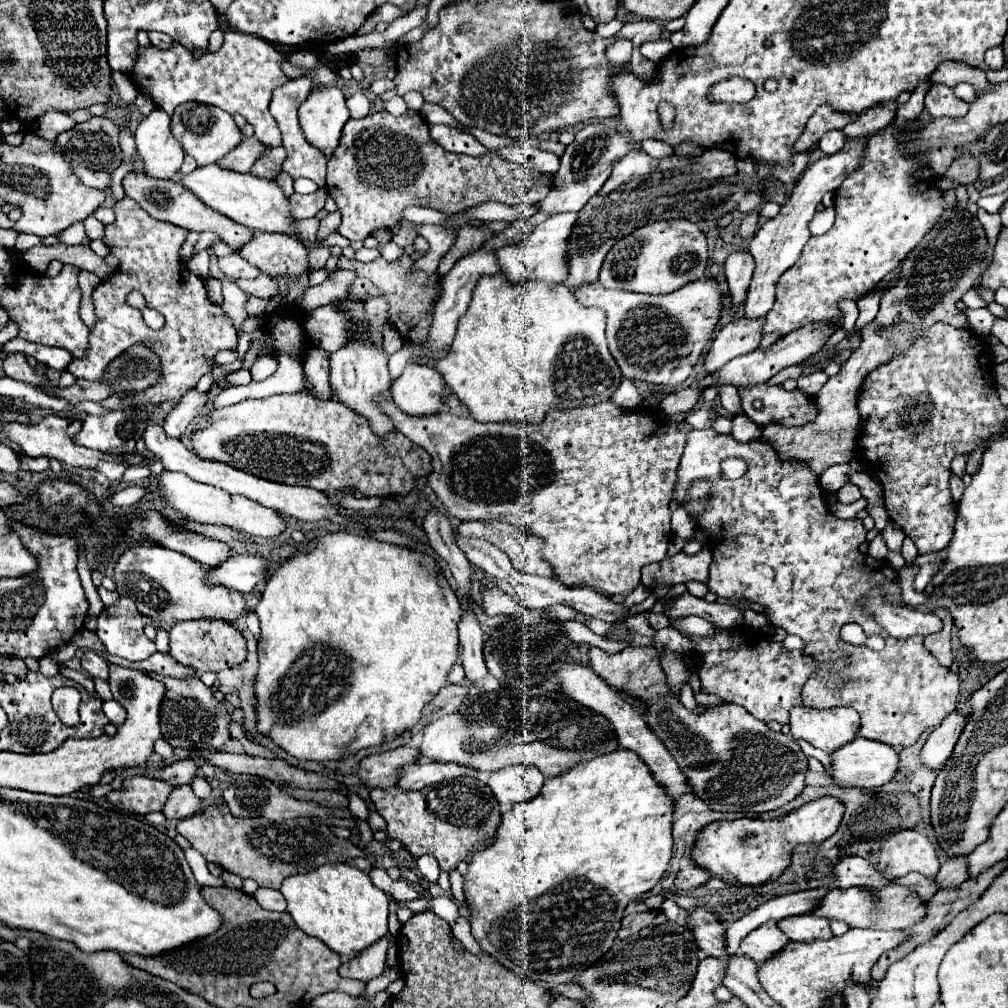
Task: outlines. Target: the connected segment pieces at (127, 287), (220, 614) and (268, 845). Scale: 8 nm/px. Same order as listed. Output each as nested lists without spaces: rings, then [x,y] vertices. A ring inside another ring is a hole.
[[[123,198],[115,204],[115,222],[113,224],[107,224],[105,226],[105,238],[103,242],[107,244],[109,252],[119,260],[119,268],[115,270],[115,276],[111,276],[109,280],[101,282],[95,292],[93,292],[93,302],[95,302],[95,314],[97,314],[97,322],[95,326],[91,328],[89,332],[89,348],[87,348],[87,354],[83,358],[75,358],[67,370],[77,376],[77,378],[87,378],[87,380],[103,380],[103,374],[107,370],[107,366],[113,362],[113,358],[117,358],[119,354],[123,354],[129,346],[135,346],[135,344],[143,344],[147,346],[149,350],[153,350],[161,364],[159,364],[159,382],[147,390],[135,390],[135,392],[119,392],[117,396],[121,396],[123,402],[127,404],[143,404],[143,406],[153,406],[153,404],[159,404],[163,400],[179,400],[187,390],[191,390],[199,378],[203,374],[207,374],[211,370],[211,366],[205,362],[205,356],[215,356],[219,350],[223,348],[237,348],[237,332],[231,324],[231,318],[225,314],[225,310],[217,304],[213,304],[207,296],[207,290],[205,290],[205,282],[191,274],[191,270],[187,270],[187,264],[183,262],[183,258],[179,256],[179,250],[187,238],[187,230],[183,230],[181,226],[175,226],[175,224],[167,224],[167,222],[161,222],[161,220],[155,220],[151,218],[135,200],[131,198]],[[131,290],[139,290],[145,300],[147,300],[147,306],[149,308],[155,308],[159,310],[163,316],[165,316],[165,326],[161,330],[151,330],[141,312],[131,308],[125,298]]]
[[[137,544],[137,546],[127,548],[115,564],[117,592],[121,596],[129,596],[137,604],[139,612],[153,618],[157,626],[173,626],[175,622],[193,620],[193,618],[225,618],[229,622],[235,622],[243,614],[243,608],[245,608],[241,594],[225,586],[207,586],[203,582],[203,574],[205,574],[205,568],[197,564],[193,558],[173,552],[169,548],[163,548],[163,546],[149,546],[149,544]]]
[[[223,800],[179,820],[177,832],[185,836],[207,862],[219,864],[223,870],[241,878],[253,878],[263,888],[279,888],[287,876],[311,872],[329,862],[347,862],[349,858],[365,856],[365,852],[349,840],[337,838],[329,826],[313,826],[307,818],[295,818],[281,824],[271,824],[263,818],[239,820],[231,816]]]

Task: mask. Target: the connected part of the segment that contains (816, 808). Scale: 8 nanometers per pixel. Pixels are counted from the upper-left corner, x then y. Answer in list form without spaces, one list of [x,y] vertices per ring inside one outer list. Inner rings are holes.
[[[827,796],[807,802],[781,818],[737,818],[711,822],[699,830],[691,850],[691,860],[711,876],[721,878],[725,884],[765,884],[781,876],[781,872],[789,866],[791,850],[797,844],[819,844],[833,836],[841,822],[841,816],[843,804],[837,798]]]

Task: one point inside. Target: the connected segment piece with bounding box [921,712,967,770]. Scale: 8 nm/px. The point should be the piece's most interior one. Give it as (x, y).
(938, 746)

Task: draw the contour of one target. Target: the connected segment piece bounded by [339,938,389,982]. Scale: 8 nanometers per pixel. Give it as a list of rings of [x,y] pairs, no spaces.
[[[381,938],[379,942],[375,942],[375,946],[369,946],[367,950],[363,950],[363,954],[355,956],[349,962],[343,962],[339,966],[339,974],[343,978],[355,978],[361,982],[369,982],[381,976],[385,970],[387,946],[389,946],[389,938]]]

